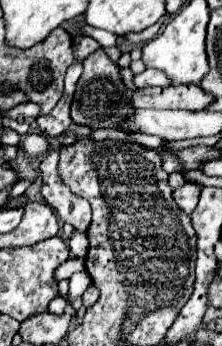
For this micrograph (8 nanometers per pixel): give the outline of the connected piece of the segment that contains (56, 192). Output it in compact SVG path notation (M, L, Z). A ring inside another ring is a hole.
M50 150L40 164L42 178L44 178L42 196L63 223L71 224L76 230L88 230L90 204L80 196L72 194L62 184L56 166L58 166L58 150Z

